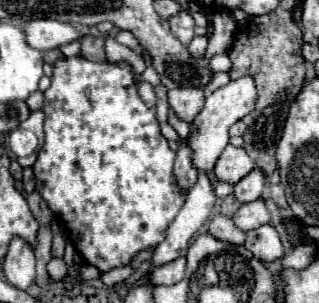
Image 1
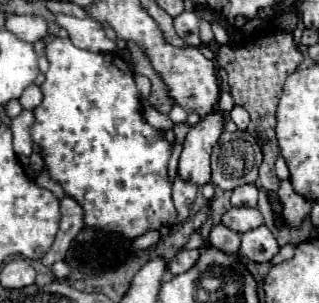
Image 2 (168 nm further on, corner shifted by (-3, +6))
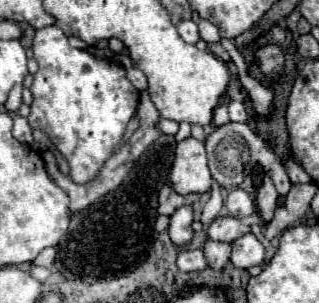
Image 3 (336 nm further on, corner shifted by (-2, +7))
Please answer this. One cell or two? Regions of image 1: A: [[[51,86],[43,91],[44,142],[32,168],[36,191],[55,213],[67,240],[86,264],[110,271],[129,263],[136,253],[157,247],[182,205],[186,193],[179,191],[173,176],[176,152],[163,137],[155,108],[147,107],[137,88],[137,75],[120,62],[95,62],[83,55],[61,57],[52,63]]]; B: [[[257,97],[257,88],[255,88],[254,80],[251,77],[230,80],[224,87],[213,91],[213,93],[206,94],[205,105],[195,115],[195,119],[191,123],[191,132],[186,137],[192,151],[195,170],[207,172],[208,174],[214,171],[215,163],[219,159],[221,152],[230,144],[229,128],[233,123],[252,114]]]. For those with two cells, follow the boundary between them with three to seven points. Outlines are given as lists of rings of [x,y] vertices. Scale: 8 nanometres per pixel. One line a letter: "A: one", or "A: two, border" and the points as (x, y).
A: one
B: one

